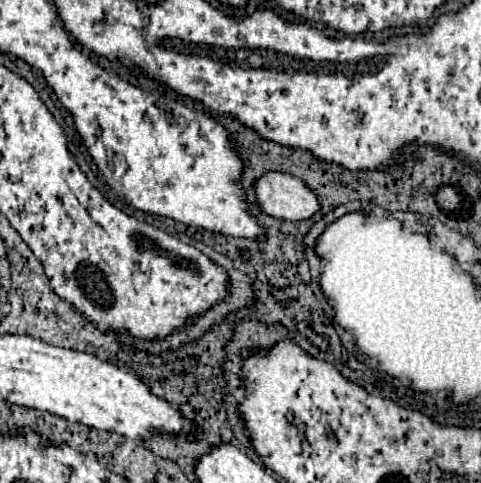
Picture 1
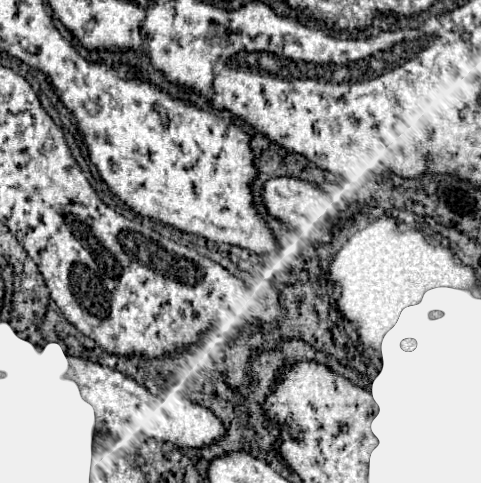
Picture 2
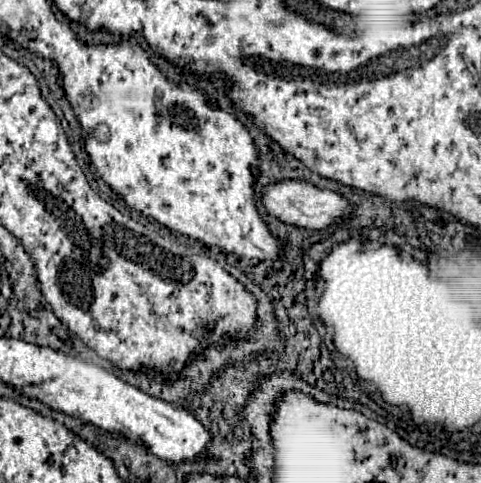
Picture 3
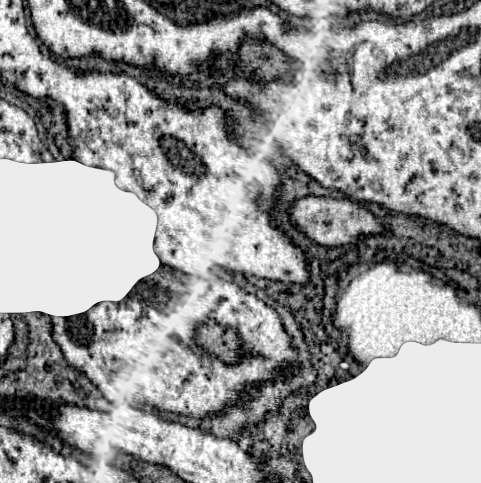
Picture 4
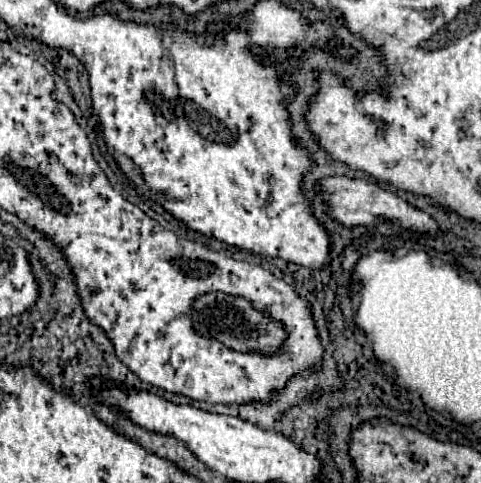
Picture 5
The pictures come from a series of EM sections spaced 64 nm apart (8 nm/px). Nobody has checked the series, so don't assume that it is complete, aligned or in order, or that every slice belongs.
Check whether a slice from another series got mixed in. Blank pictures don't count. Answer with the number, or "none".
none

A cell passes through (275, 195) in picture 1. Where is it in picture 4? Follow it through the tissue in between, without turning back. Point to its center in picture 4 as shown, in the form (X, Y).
(329, 223)

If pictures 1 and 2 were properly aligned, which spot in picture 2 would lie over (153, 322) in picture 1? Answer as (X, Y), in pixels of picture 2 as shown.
(149, 326)

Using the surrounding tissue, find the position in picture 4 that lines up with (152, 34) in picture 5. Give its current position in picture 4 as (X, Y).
(136, 73)

